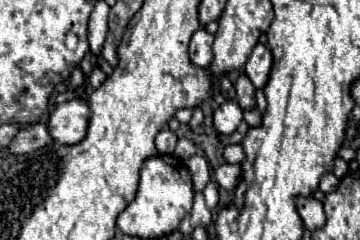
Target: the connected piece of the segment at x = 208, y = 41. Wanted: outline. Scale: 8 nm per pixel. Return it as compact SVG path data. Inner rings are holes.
M199 29L191 43L189 43L189 57L191 61L201 67L201 69L207 69L211 65L211 59L213 59L213 53L211 53L211 45L213 45L213 35L207 33L205 29Z

